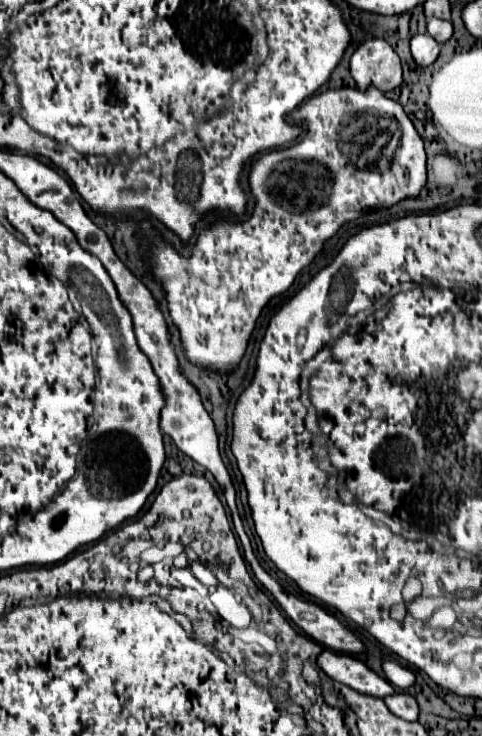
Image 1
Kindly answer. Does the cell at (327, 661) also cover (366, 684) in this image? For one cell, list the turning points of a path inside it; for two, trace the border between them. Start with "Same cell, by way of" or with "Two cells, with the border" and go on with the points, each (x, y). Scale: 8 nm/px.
Same cell, by way of (346, 677)

